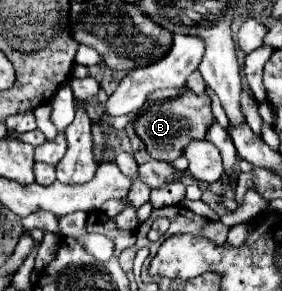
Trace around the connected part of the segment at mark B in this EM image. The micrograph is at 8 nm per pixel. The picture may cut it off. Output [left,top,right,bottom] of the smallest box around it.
[133,90,213,162]

